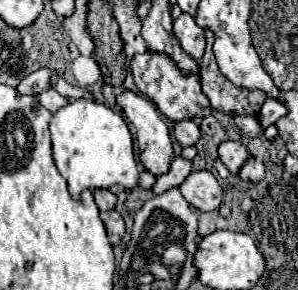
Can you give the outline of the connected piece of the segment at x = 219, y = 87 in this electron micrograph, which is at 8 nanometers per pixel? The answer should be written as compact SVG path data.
M206 28L204 36L206 36L206 50L200 60L200 84L212 108L226 114L234 112L234 114L256 116L266 100L266 94L262 90L248 90L234 86L228 78L224 78L224 74L216 64L216 56L212 52L214 34Z

